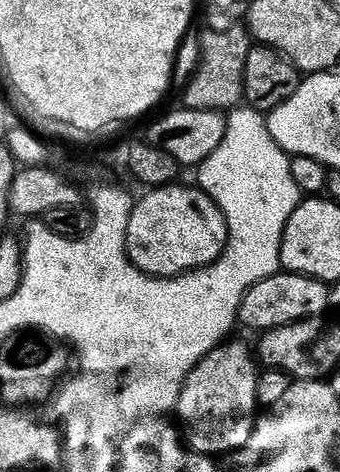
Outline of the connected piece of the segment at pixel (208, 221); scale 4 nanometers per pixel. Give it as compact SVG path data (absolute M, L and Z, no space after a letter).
M175 181L167 183L164 187L151 187L143 190L142 196L133 200L130 208L130 216L128 217L128 225L126 226L126 255L130 258L136 266L138 266L139 272L146 277L176 277L180 273L185 271L191 271L197 267L203 267L208 265L214 258L222 252L226 247L226 219L222 216L222 211L213 201L210 200L210 196L197 185L191 185L191 187L181 187L181 182Z

